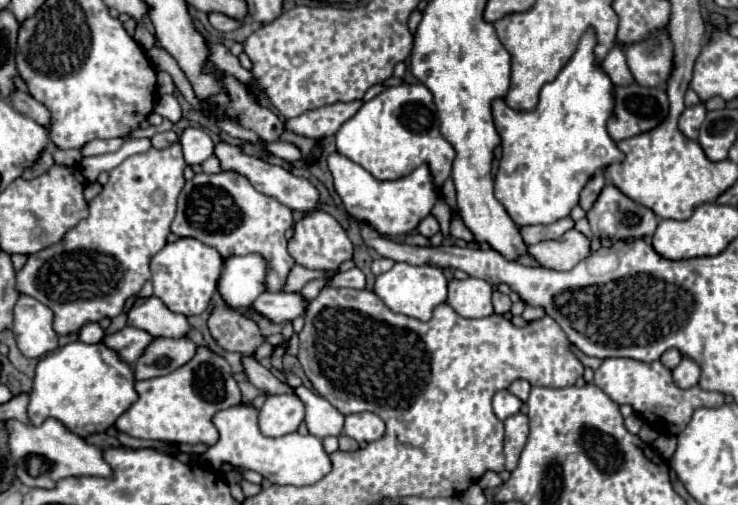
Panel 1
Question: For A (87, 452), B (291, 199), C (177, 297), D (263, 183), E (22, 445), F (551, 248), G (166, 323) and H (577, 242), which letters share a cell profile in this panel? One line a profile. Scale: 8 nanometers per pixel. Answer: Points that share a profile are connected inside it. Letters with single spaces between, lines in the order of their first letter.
A E
B D
C
F H
G

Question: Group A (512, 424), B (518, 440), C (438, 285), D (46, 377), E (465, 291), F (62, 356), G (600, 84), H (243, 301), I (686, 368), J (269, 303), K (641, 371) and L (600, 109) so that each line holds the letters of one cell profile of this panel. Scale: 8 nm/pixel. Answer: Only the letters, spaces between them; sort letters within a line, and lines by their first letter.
A B
C
D F
E
G L
H
I
J
K

